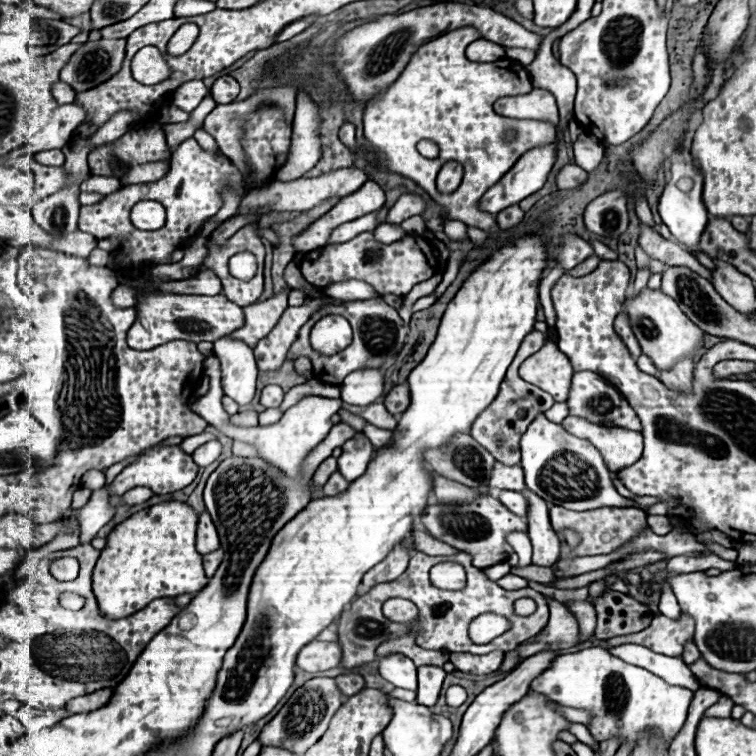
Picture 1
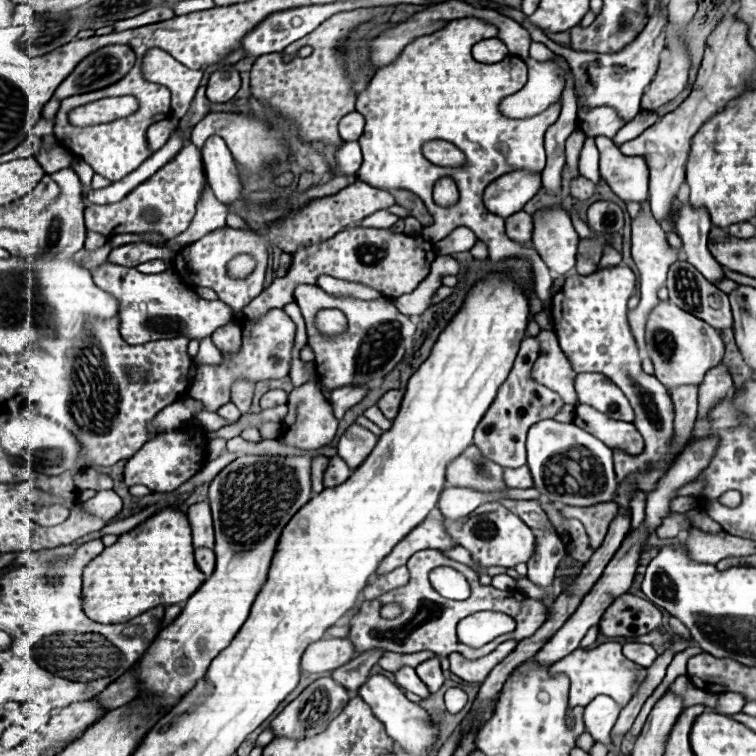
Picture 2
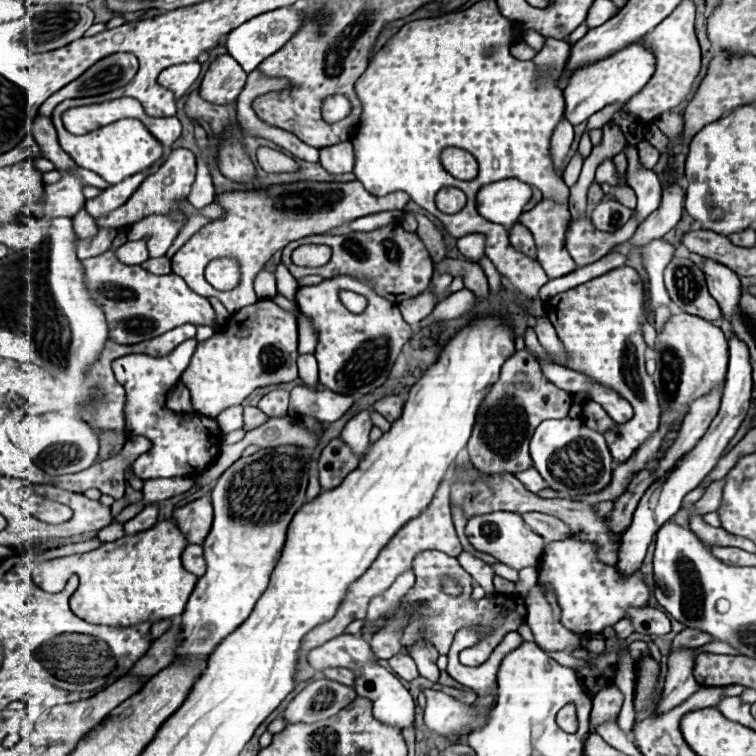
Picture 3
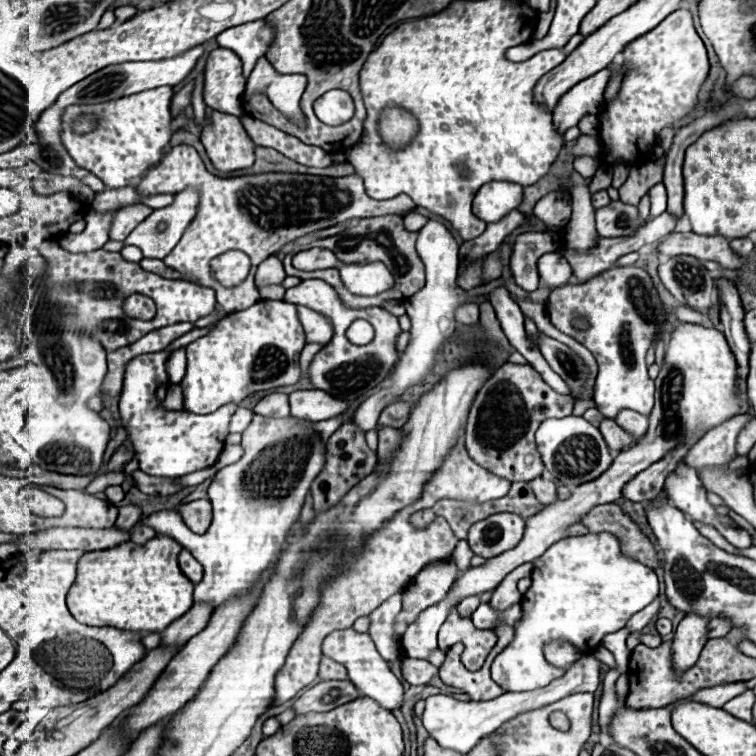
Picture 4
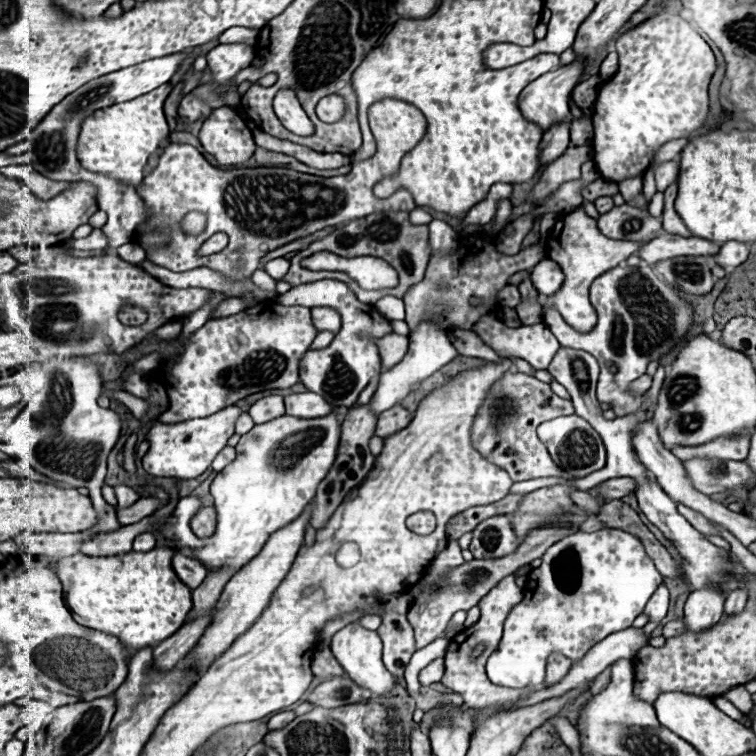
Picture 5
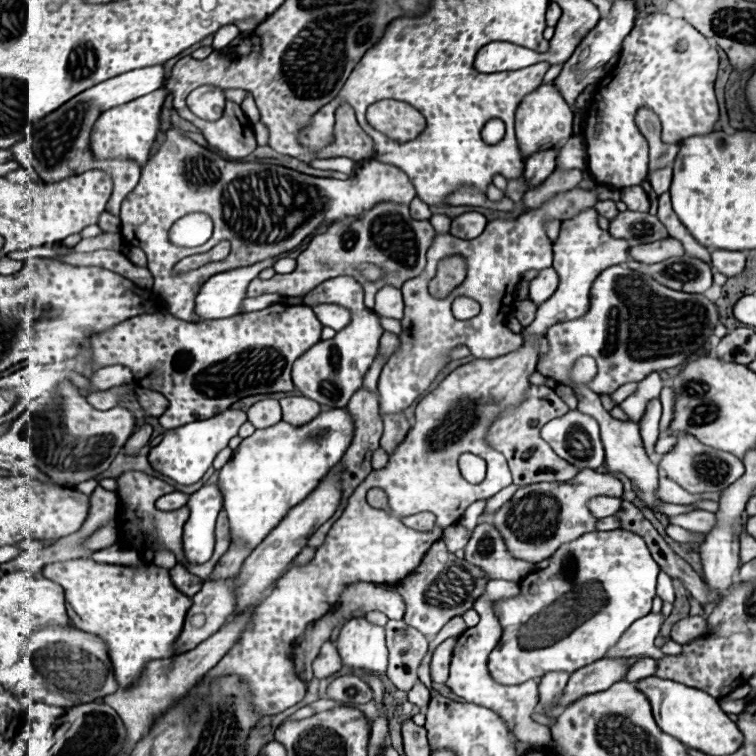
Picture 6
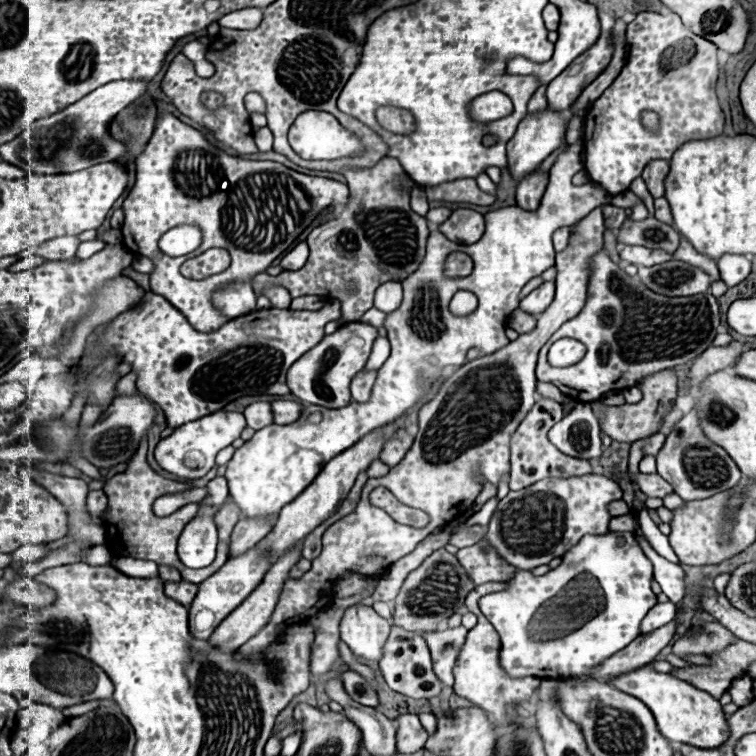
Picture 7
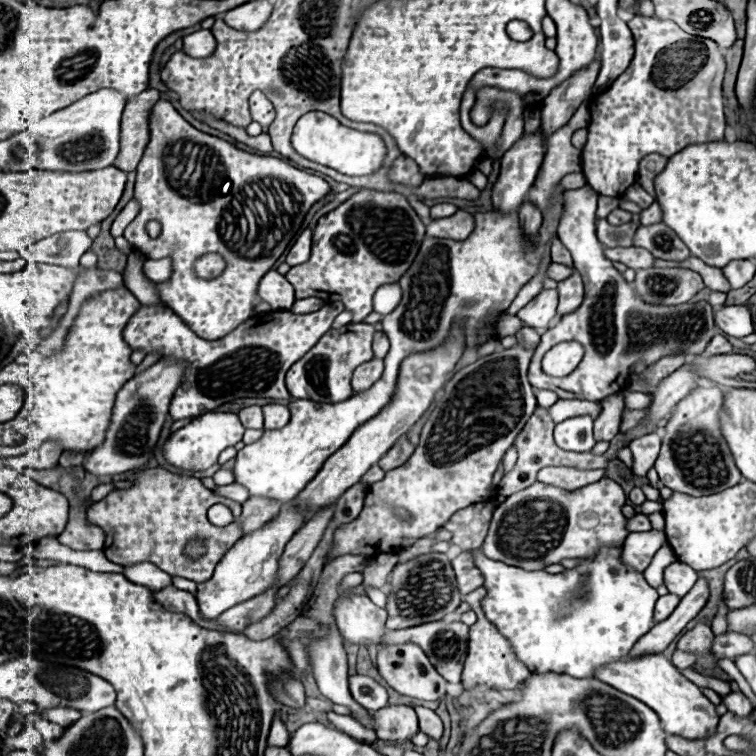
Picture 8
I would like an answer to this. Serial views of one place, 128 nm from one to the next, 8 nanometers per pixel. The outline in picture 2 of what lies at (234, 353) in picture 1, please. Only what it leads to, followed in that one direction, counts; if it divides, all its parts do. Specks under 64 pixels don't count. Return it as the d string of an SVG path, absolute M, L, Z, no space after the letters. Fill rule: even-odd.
M231 322L222 326L222 330L216 330L212 334L212 342L224 350L224 352L236 352L242 343L242 331L238 324ZM236 382L232 388L232 402L240 408L242 414L250 412L250 402L254 394L254 384L252 382Z

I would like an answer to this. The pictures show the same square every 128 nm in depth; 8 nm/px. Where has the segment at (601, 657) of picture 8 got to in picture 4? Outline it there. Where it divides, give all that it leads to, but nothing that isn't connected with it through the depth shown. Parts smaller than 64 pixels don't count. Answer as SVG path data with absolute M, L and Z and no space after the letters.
M610 532L600 534L586 534L586 536L570 536L558 540L550 546L540 558L534 560L532 570L532 586L522 598L522 618L514 624L514 640L494 658L492 662L492 680L508 690L534 690L548 686L554 678L560 678L564 670L552 668L544 660L544 644L551 640L568 641L583 653L588 653L590 648L600 646L606 634L618 632L626 626L630 616L646 608L658 596L658 578L652 568L640 564L638 560L624 556L620 550L620 542Z

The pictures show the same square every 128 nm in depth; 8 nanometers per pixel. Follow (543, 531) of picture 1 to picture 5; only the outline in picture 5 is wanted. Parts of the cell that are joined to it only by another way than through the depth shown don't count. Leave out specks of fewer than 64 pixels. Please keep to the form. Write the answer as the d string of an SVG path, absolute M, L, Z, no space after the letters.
M554 654L546 666L546 678L544 678L544 686L554 686L558 684L568 672L570 672L572 662L566 656Z

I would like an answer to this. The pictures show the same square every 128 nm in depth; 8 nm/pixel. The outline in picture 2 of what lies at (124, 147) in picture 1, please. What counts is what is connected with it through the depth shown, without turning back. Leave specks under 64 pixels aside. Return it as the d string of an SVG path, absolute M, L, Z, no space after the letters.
M166 118L166 120L156 122L154 126L150 126L150 128L148 128L148 134L146 134L150 150L152 150L152 152L160 150L160 148L168 142L168 138L172 136L172 132L174 132L176 128L178 128L178 120L176 120L176 118Z

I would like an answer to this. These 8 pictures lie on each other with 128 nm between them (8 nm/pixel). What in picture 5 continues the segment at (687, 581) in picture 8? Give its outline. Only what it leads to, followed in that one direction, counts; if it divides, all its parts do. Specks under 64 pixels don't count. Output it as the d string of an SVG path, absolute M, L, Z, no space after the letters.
M660 584L656 594L650 598L650 602L648 602L646 610L644 610L650 616L650 622L662 620L666 616L666 612L668 612L668 604L670 604L670 592L668 592L666 584Z

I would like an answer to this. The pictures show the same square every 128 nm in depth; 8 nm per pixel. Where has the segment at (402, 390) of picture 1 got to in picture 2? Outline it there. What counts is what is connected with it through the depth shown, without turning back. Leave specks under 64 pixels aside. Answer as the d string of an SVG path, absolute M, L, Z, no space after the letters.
M388 390L380 400L378 400L378 408L382 410L382 414L388 420L394 420L398 410L400 410L400 402L402 402L402 392L400 390Z

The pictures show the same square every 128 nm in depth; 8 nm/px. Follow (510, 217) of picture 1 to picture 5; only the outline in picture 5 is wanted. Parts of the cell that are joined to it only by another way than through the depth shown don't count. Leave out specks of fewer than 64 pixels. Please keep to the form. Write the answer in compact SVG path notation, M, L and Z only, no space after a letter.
M524 278L518 288L522 294L522 302L516 306L516 312L522 320L522 324L530 326L530 324L542 322L542 306L538 304L538 292L534 290L530 278Z

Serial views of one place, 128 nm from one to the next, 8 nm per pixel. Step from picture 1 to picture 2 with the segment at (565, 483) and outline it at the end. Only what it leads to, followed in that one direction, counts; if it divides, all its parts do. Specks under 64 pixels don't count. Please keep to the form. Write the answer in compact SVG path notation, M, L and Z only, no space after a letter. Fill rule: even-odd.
M542 420L528 430L526 450L534 486L550 502L562 502L570 506L592 506L598 502L610 502L614 498L618 482L612 468L612 450L586 430L574 424ZM572 448L580 448L580 458L570 458ZM586 450L590 452L590 460L586 458ZM552 456L562 456L562 458L552 458Z

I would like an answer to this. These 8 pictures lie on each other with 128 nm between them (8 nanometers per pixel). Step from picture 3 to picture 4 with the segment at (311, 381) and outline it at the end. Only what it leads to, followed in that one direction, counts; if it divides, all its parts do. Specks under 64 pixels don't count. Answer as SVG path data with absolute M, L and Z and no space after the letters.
M306 344L306 346L304 346L304 350L302 350L302 354L300 354L300 366L302 366L304 374L308 372L308 364L312 362L314 354L320 352L320 350L322 350L322 344Z

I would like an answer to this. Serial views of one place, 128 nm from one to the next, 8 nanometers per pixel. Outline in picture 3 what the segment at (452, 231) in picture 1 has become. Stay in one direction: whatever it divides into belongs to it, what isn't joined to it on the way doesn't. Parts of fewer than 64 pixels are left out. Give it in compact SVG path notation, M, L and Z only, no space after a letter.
M466 234L464 238L458 238L458 250L472 262L478 262L484 256L486 250L486 238L480 234Z

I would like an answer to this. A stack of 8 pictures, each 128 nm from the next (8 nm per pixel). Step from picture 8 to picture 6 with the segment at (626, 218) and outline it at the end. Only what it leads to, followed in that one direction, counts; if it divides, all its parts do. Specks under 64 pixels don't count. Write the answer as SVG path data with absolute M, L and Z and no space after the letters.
M602 200L602 202L598 202L594 208L598 210L598 214L600 214L600 216L604 216L604 218L608 218L608 220L616 218L616 214L618 214L616 204L614 204L612 200Z

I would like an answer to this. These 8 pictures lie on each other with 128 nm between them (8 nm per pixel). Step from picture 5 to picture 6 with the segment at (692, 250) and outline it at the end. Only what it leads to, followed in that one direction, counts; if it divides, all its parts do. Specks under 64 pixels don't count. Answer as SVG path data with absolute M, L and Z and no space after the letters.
M666 238L662 242L652 242L646 246L632 246L628 250L628 256L642 264L656 264L656 262L668 260L672 256L682 256L682 254L684 254L684 248L674 238Z

